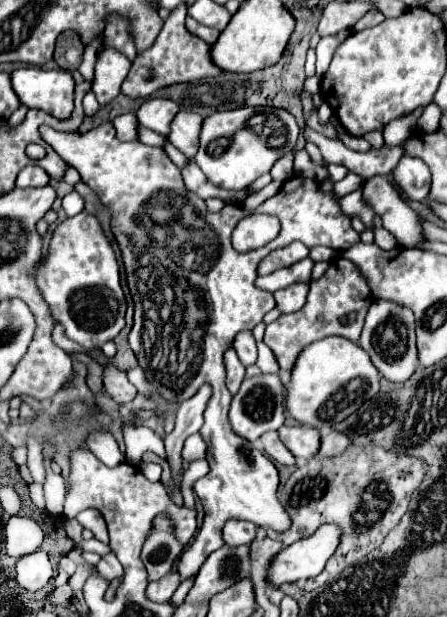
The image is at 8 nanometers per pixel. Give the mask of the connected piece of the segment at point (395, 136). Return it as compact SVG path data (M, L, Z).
M411 113L407 117L401 117L401 119L393 119L389 125L385 125L383 129L383 137L385 137L385 145L399 145L403 143L415 129L415 121L419 119L421 113Z

